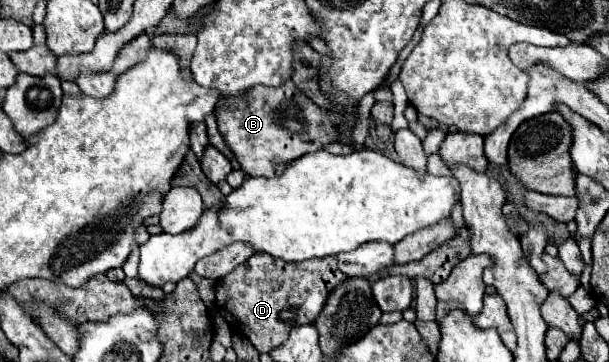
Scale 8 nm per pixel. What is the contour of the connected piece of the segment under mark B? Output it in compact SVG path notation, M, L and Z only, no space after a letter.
M287 79L279 87L263 87L255 85L249 91L245 91L241 97L227 97L223 105L217 109L217 125L219 131L241 163L241 169L249 173L251 177L275 177L275 167L277 165L287 165L295 159L299 159L305 153L313 153L323 149L325 145L337 141L337 129L335 125L341 121L339 115L333 115L331 111L323 111L317 107L307 95L303 95L291 79Z

